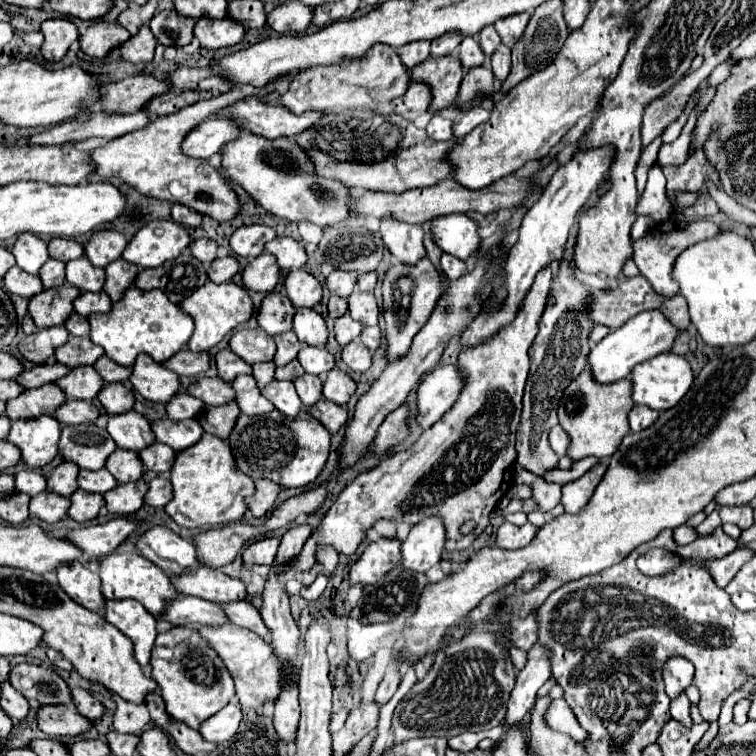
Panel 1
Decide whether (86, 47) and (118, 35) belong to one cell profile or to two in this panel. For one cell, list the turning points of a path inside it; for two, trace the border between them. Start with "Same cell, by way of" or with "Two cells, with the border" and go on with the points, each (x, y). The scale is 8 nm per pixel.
Same cell, by way of (86, 43)

